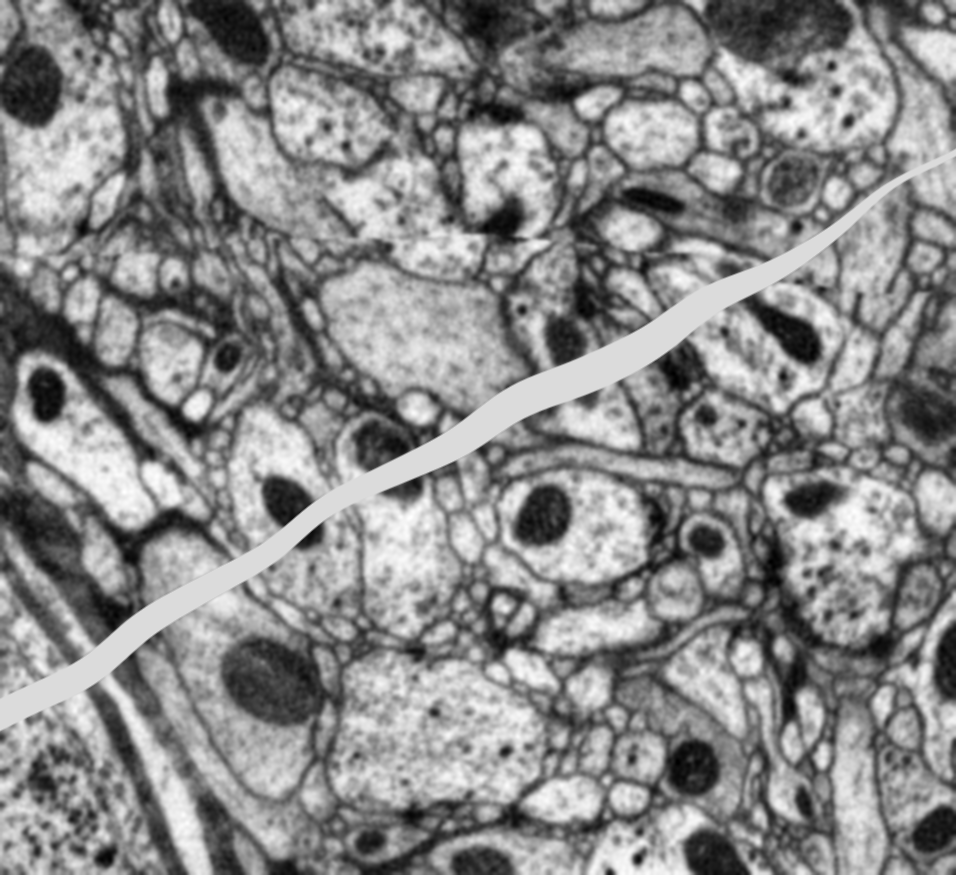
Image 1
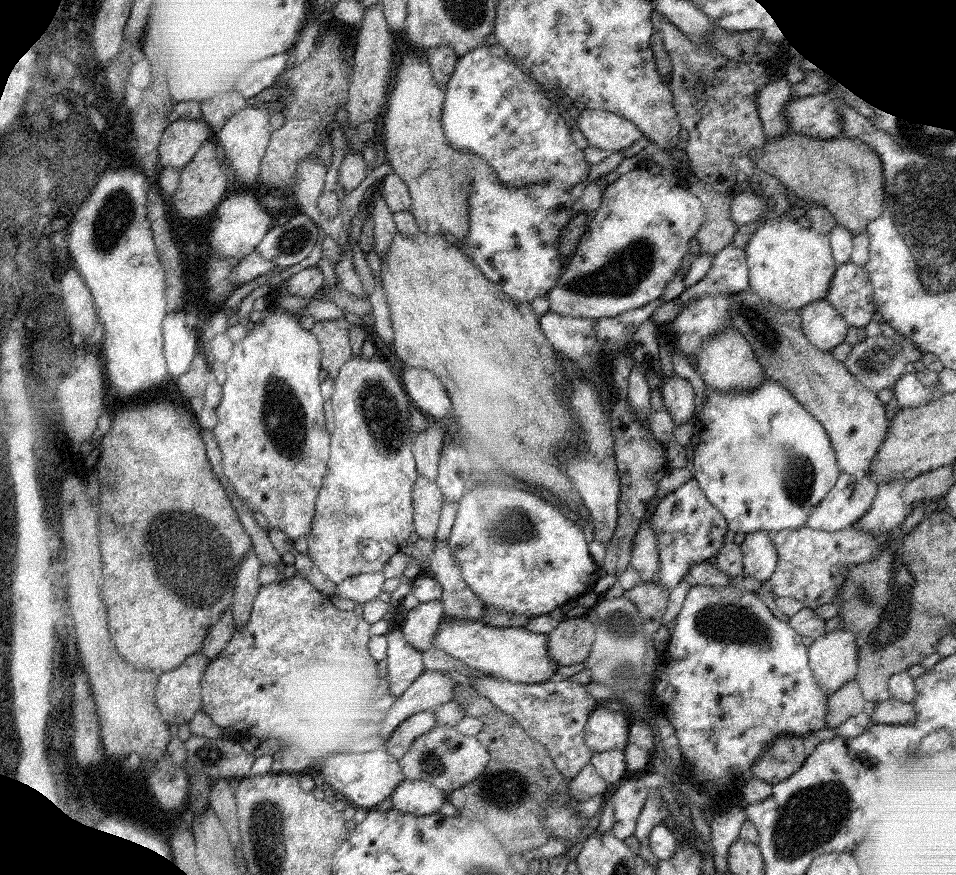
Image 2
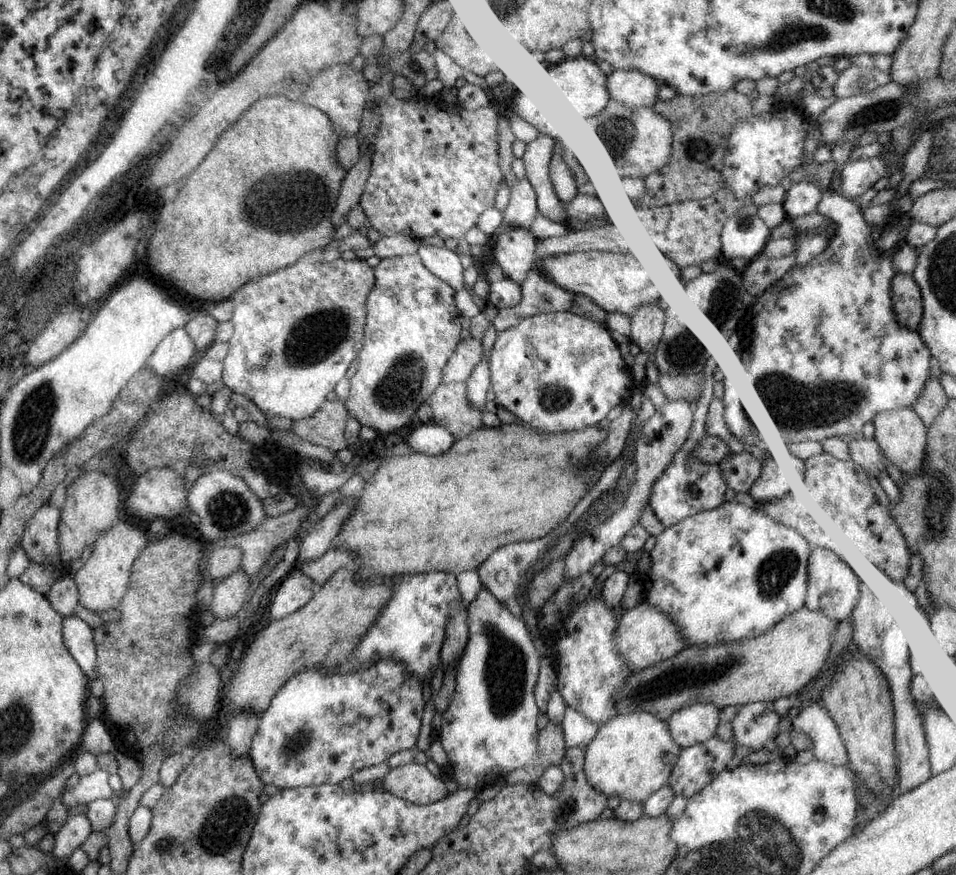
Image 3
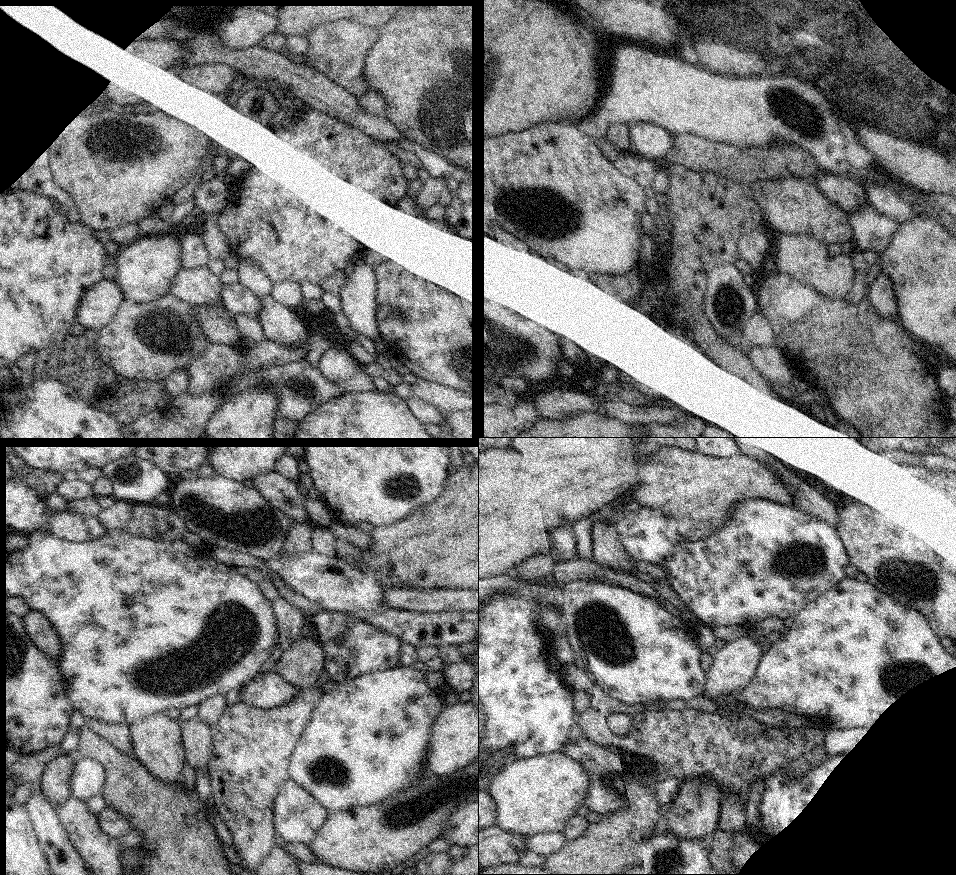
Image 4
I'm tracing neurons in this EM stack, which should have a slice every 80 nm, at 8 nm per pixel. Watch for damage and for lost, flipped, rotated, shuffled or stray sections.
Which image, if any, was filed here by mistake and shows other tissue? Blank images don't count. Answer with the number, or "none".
none

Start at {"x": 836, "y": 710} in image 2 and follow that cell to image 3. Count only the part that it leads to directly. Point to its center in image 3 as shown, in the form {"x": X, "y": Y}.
{"x": 928, "y": 406}

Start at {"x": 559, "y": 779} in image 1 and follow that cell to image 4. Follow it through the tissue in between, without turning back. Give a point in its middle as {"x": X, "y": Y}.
{"x": 145, "y": 268}

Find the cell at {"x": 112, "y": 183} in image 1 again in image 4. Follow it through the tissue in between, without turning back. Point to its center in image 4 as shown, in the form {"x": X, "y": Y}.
{"x": 879, "y": 293}

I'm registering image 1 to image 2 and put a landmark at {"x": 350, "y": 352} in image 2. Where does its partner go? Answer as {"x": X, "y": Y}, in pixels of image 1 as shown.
{"x": 340, "y": 424}

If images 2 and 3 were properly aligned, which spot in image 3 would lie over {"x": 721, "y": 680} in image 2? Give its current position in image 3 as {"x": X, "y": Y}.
{"x": 812, "y": 347}

